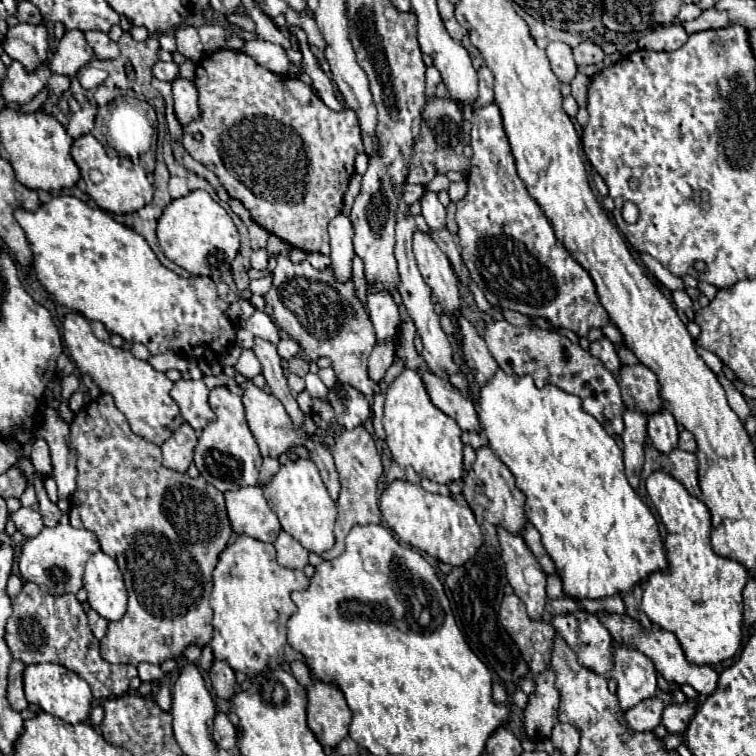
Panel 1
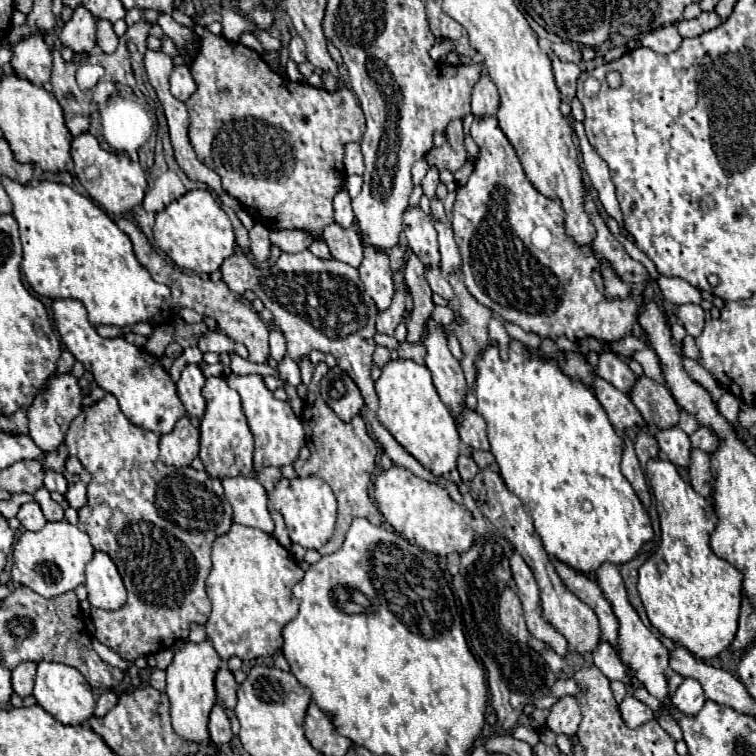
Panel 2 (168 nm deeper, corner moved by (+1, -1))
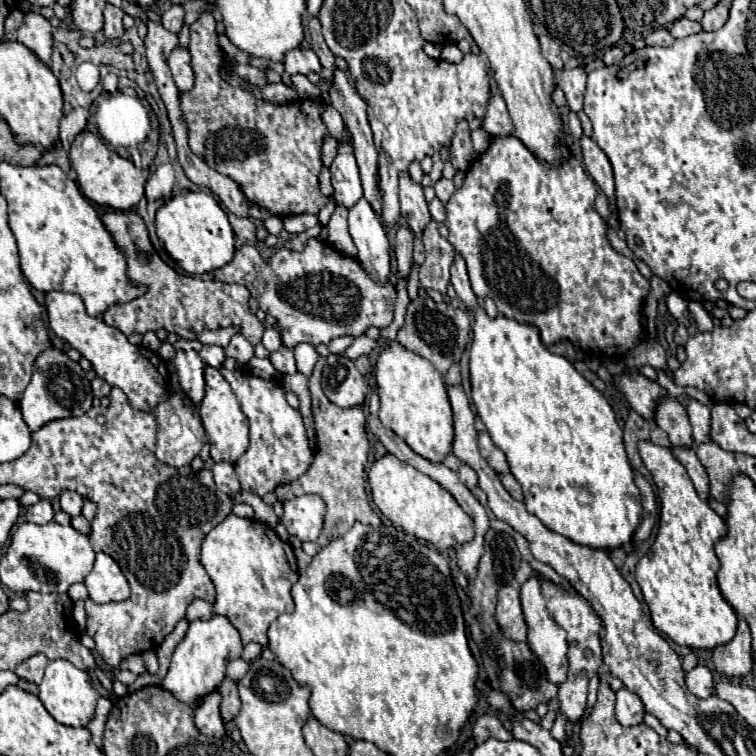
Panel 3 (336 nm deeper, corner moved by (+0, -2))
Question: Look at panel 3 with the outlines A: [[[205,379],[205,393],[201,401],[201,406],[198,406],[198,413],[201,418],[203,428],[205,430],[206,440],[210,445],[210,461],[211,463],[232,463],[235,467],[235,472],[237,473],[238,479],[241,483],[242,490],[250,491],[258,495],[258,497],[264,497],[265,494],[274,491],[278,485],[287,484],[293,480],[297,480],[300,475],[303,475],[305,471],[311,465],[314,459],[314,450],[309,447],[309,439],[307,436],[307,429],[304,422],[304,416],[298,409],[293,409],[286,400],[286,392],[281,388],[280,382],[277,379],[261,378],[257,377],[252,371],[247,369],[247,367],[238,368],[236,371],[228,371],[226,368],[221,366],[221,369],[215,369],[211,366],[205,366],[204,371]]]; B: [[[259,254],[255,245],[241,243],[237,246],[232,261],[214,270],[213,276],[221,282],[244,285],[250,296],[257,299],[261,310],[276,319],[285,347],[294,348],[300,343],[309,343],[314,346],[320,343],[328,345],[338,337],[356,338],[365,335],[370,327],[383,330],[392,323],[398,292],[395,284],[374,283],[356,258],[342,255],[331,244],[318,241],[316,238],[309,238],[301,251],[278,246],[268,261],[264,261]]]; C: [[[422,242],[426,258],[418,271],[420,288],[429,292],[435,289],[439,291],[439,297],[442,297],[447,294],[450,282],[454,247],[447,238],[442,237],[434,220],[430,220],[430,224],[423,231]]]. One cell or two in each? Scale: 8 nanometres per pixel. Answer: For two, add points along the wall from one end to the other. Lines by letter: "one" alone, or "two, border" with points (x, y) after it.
A: two, border (220, 370), (220, 374), (236, 396), (249, 427), (248, 447), (233, 463)
B: one
C: one

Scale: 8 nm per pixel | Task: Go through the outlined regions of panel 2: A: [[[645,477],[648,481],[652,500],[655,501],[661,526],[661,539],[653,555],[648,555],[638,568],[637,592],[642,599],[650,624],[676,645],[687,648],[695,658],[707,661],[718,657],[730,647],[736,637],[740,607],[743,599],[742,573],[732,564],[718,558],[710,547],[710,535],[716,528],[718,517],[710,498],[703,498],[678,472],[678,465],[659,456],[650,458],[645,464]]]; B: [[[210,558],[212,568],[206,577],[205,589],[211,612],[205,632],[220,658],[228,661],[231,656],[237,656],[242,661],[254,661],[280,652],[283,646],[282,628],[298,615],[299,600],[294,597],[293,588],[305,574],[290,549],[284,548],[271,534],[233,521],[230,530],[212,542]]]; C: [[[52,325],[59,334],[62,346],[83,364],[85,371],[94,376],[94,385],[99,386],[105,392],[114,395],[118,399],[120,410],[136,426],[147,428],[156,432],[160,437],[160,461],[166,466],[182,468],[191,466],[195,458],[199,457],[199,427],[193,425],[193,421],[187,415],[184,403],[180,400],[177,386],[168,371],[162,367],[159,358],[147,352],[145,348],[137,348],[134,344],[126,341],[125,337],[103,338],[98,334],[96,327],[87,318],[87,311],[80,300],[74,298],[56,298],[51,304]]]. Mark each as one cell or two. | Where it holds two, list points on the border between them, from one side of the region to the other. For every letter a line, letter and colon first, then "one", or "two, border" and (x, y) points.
A: one
B: one
C: two, border (186, 415), (182, 415), (175, 422), (171, 430), (161, 436)

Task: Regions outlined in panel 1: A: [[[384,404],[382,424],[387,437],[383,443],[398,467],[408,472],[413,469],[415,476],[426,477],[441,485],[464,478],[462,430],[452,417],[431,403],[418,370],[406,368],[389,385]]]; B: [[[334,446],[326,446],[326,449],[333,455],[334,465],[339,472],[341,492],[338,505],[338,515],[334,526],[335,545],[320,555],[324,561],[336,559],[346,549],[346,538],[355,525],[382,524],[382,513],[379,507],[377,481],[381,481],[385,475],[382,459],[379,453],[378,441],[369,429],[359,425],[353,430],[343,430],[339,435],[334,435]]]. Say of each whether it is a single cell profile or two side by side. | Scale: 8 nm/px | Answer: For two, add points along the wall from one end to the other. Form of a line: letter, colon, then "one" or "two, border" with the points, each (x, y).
A: one
B: one

